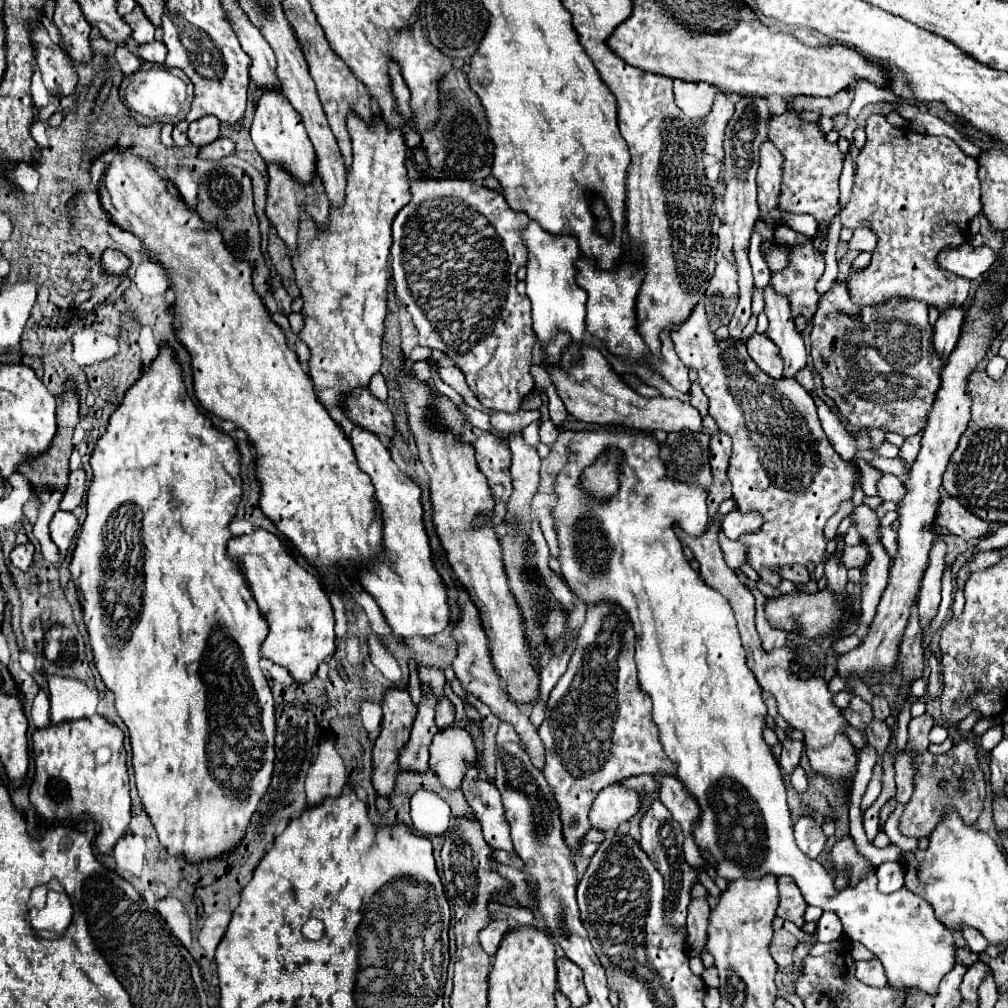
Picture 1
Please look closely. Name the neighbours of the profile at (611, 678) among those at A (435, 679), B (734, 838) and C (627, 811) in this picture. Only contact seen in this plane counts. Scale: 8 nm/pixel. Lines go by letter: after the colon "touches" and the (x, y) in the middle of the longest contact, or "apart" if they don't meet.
A: apart
B: touches (638, 682)
C: touches (593, 802)

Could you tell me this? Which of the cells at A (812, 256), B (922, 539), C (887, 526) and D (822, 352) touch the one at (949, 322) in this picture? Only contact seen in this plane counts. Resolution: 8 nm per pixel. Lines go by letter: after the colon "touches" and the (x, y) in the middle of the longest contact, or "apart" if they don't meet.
A: apart
B: touches (961, 332)
C: apart
D: touches (935, 348)

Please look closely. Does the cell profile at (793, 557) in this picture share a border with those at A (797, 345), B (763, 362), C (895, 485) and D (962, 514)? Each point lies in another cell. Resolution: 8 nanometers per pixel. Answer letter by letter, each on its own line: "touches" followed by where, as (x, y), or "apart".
A: touches (789, 378)
B: touches (757, 365)
C: apart
D: apart

